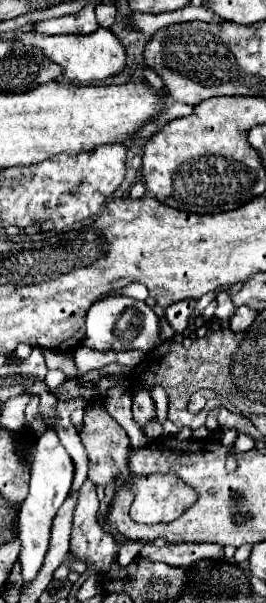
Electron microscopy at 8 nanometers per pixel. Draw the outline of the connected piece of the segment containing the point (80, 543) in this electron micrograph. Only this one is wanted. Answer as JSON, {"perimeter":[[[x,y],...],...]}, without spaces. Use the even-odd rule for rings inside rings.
{"perimeter":[[[90,480],[84,482],[78,510],[74,514],[74,534],[72,534],[72,550],[78,560],[86,558],[96,564],[100,572],[106,572],[110,568],[110,558],[118,556],[118,546],[114,546],[114,540],[106,534],[106,530],[94,520],[98,512],[98,498],[94,484]]]}

